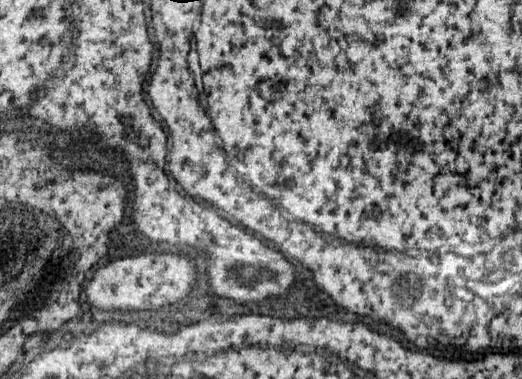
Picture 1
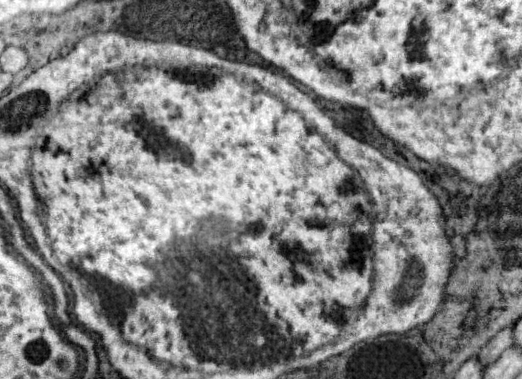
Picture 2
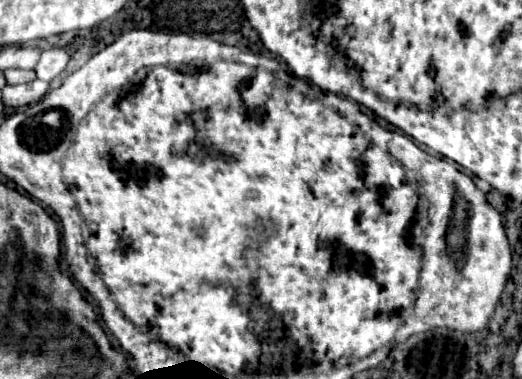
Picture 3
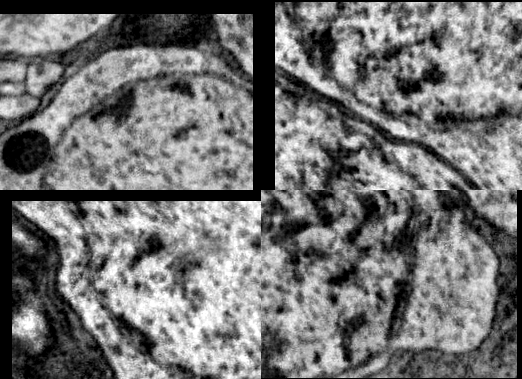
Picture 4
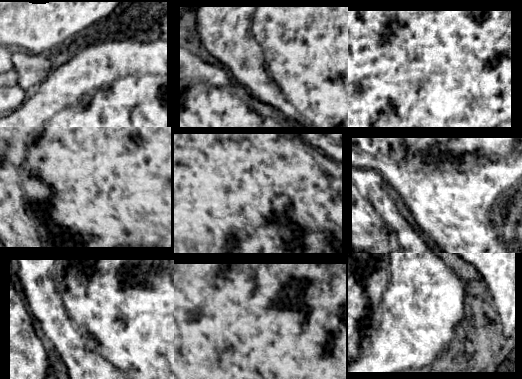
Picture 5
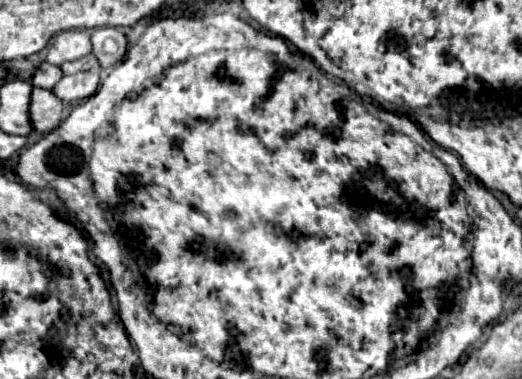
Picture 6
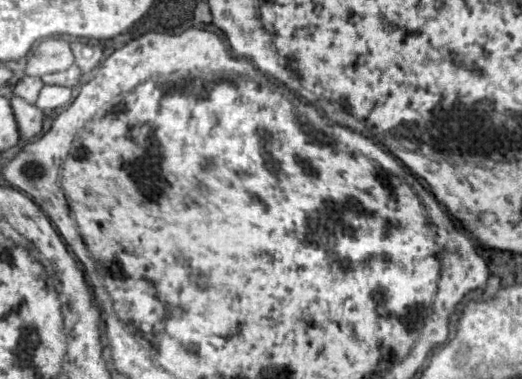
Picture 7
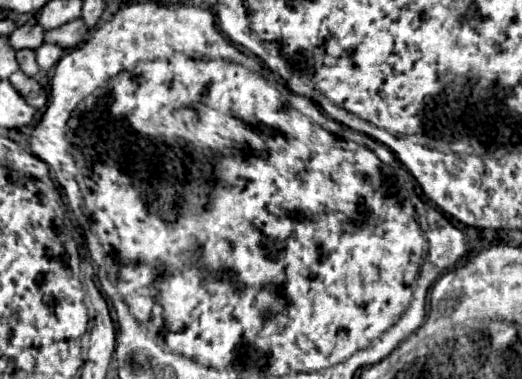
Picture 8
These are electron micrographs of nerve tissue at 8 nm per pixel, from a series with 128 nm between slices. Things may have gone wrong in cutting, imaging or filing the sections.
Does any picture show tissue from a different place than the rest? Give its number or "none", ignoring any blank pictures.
1

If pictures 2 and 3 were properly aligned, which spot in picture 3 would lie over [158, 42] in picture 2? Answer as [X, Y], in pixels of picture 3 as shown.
[188, 45]

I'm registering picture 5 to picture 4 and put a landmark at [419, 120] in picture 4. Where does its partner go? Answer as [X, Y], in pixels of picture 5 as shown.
[384, 151]

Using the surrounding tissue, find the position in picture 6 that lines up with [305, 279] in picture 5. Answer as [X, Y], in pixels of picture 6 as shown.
[378, 235]

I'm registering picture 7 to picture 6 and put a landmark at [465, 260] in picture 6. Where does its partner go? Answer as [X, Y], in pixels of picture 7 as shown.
[429, 287]

